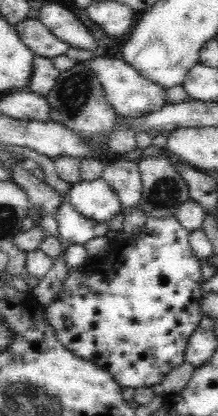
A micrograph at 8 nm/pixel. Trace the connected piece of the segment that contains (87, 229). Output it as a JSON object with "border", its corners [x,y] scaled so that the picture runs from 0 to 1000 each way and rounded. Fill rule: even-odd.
{"border":[[[312,471],[266,490],[248,510],[275,572],[330,587],[394,587],[404,577],[500,558],[495,536],[440,536],[381,522],[358,510]]]}

